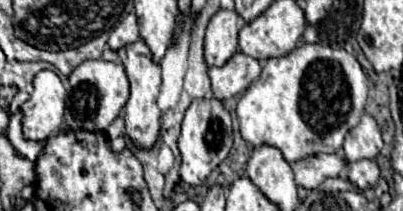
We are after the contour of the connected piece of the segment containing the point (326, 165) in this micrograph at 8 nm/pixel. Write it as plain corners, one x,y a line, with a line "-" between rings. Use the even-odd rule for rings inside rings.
318,153
318,155
312,155
312,157
296,161
292,165
292,169
294,169
296,185
300,185
304,189
314,189
324,179
338,177
340,171
344,169
344,161
336,153
330,153
330,155

